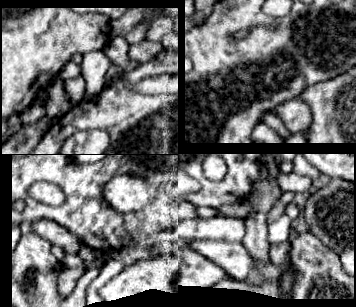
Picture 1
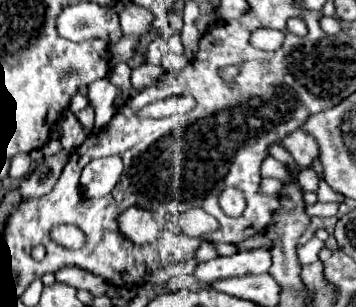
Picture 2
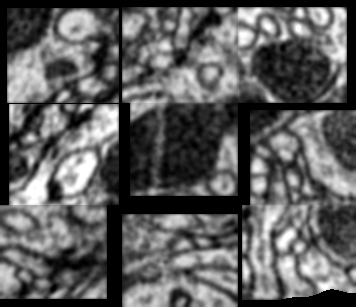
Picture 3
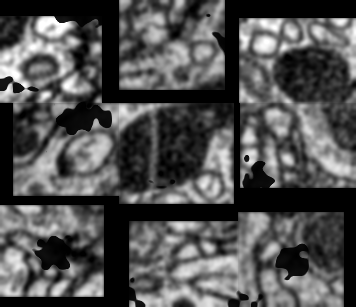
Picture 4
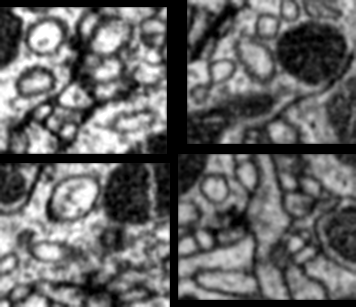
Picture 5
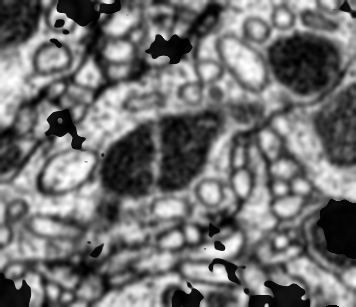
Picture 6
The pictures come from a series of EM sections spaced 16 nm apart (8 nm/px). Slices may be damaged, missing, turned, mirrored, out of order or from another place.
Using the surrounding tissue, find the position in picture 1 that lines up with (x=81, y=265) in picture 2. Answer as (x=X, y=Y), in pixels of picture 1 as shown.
(x=60, y=222)

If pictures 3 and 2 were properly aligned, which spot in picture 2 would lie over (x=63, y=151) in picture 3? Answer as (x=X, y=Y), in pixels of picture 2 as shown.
(x=87, y=157)

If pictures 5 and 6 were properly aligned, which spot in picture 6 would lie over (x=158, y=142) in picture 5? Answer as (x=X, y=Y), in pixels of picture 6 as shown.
(x=170, y=123)

